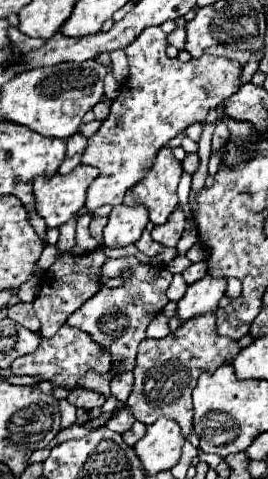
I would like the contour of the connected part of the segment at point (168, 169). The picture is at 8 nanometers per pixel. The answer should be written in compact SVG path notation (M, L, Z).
M165 146L159 150L153 166L141 182L125 194L125 206L147 206L153 224L165 224L169 214L177 208L177 184L183 174L179 160Z

